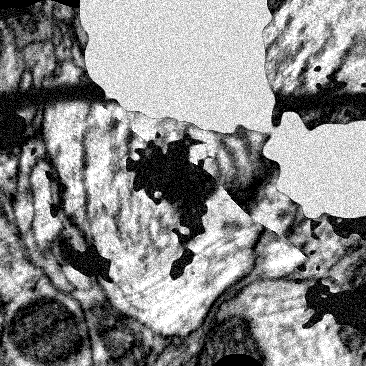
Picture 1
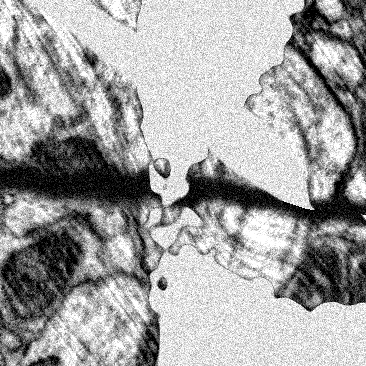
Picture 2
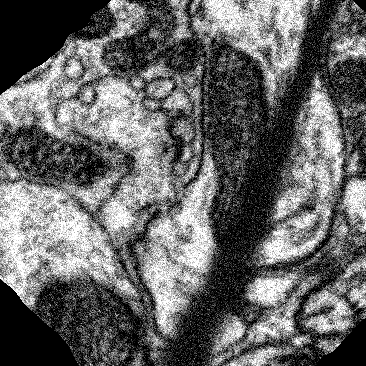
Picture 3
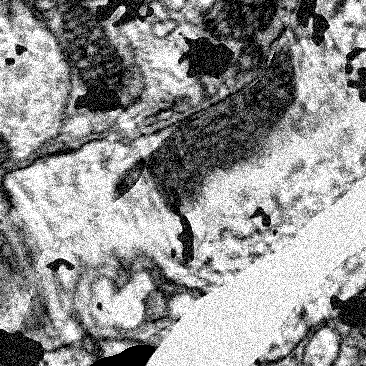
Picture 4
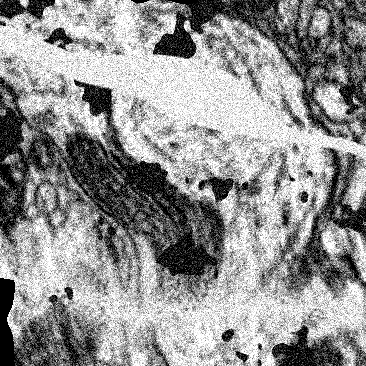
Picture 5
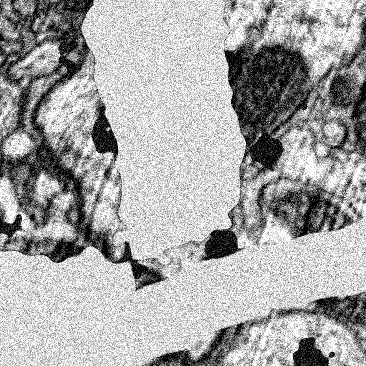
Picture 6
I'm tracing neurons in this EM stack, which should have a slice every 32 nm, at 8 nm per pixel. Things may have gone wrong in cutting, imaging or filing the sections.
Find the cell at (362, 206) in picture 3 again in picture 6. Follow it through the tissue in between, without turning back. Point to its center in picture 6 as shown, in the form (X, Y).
(44, 60)

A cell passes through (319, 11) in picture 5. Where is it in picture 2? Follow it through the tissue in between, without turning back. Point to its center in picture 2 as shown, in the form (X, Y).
(330, 3)

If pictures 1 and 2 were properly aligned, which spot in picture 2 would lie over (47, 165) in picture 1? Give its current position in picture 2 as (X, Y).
(349, 182)

